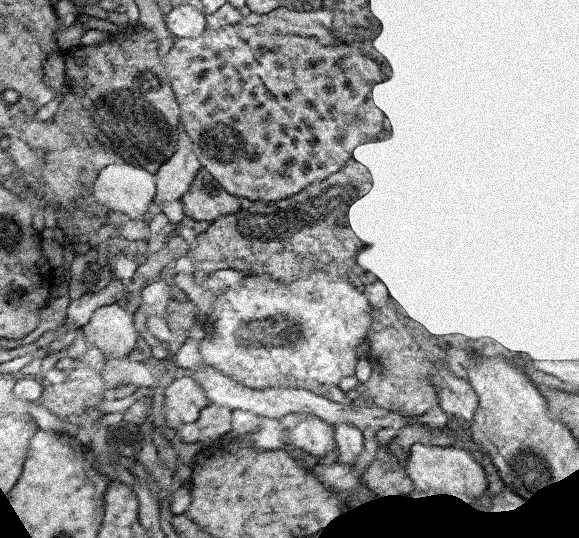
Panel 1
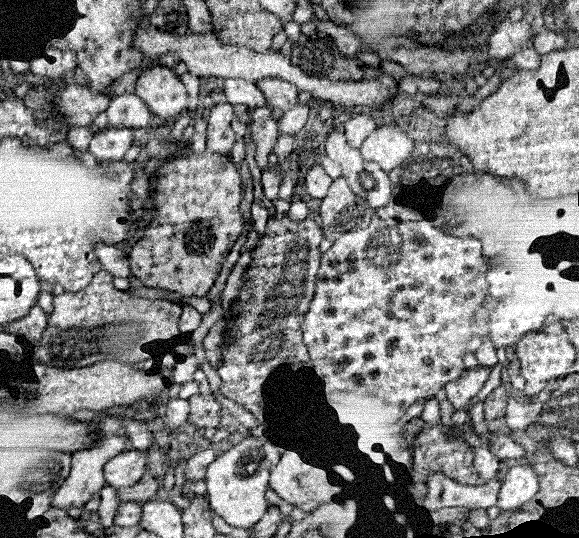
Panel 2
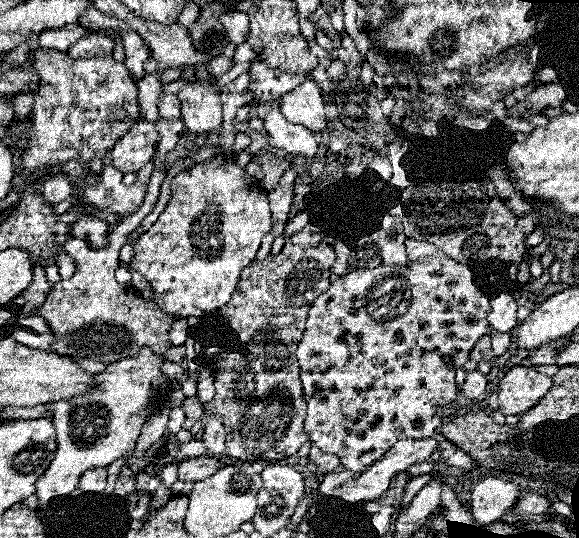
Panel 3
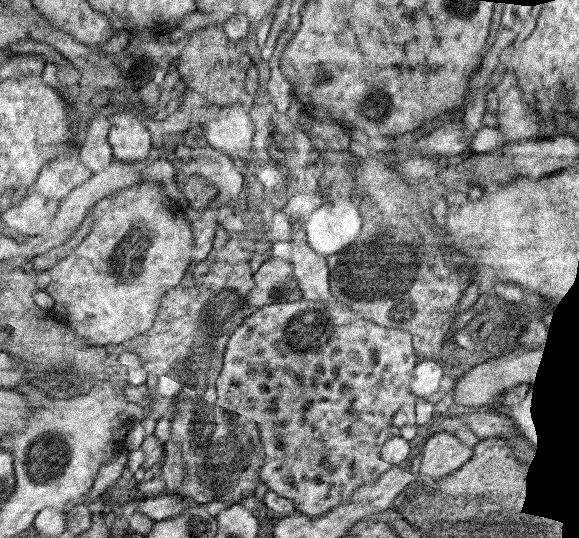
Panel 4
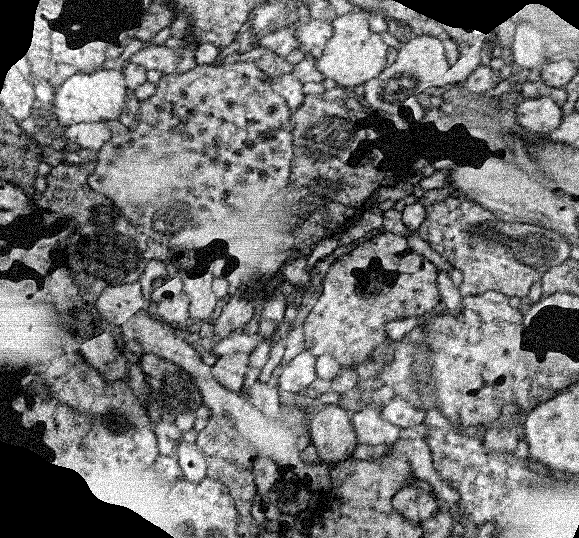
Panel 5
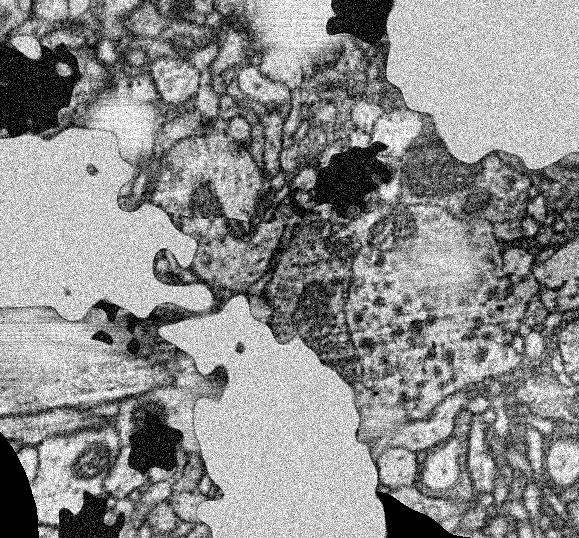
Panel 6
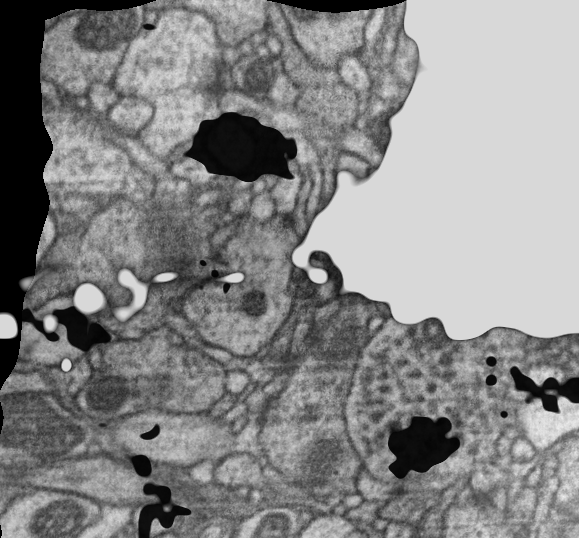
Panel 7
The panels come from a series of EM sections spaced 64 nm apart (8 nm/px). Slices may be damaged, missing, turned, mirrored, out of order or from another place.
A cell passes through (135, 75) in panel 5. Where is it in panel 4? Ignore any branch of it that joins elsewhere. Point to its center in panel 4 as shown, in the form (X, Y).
(396, 450)

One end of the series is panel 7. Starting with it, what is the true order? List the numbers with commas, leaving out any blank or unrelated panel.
7, 5, 2, 6, 3, 4, 1

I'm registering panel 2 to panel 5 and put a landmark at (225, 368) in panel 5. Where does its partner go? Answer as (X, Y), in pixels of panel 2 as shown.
(287, 97)

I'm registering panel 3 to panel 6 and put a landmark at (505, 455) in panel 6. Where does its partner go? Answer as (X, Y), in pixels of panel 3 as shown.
(434, 518)

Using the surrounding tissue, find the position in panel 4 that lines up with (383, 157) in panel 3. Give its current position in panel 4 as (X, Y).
(309, 190)

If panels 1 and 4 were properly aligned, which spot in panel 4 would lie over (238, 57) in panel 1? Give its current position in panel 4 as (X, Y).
(364, 396)

